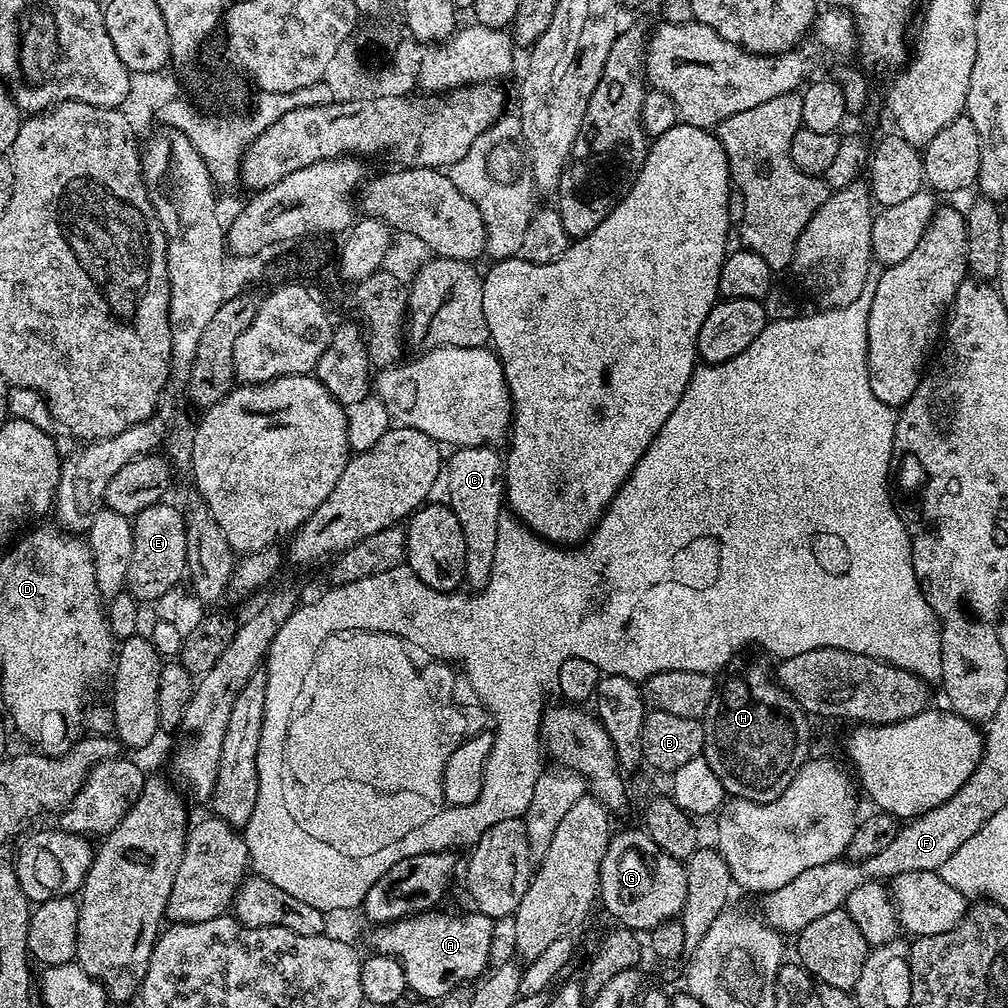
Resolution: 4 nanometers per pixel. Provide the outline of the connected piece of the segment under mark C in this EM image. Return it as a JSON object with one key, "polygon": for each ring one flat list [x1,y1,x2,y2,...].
{"polygon":[[492,446,483,448,457,448,451,454,452,457,447,457,446,460,446,480,448,476,448,497,446,503,451,508,454,518,458,518,458,526,462,526,462,538,466,542,466,570,464,571,464,579,467,587,472,590,479,590,486,586,486,582,490,582,490,570,494,570,494,546,498,546,498,526,500,525,500,517,506,508,506,493,504,490,504,482,502,479,502,456,496,453,497,449]]}

